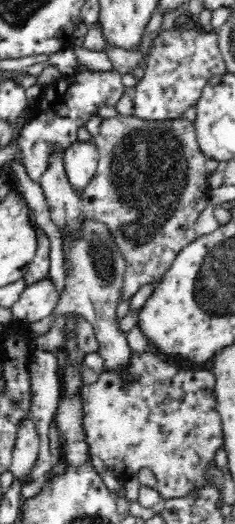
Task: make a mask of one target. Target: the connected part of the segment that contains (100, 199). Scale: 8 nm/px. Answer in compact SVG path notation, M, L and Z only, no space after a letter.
M118 113L117 116L112 116L112 118L102 118L98 134L92 139L99 152L99 166L91 183L80 191L80 206L82 207L83 216L92 217L108 224L108 227L112 230L112 235L116 237L116 241L118 241L118 244L122 247L122 251L124 251L128 268L126 268L126 276L124 276L122 301L132 297L144 284L157 283L172 266L176 255L197 237L193 228L199 214L208 206L208 176L211 173L206 167L206 154L200 149L200 145L198 144L194 124L195 122L188 120L184 116L174 117L173 119L148 120L134 115L124 116L124 114Z

